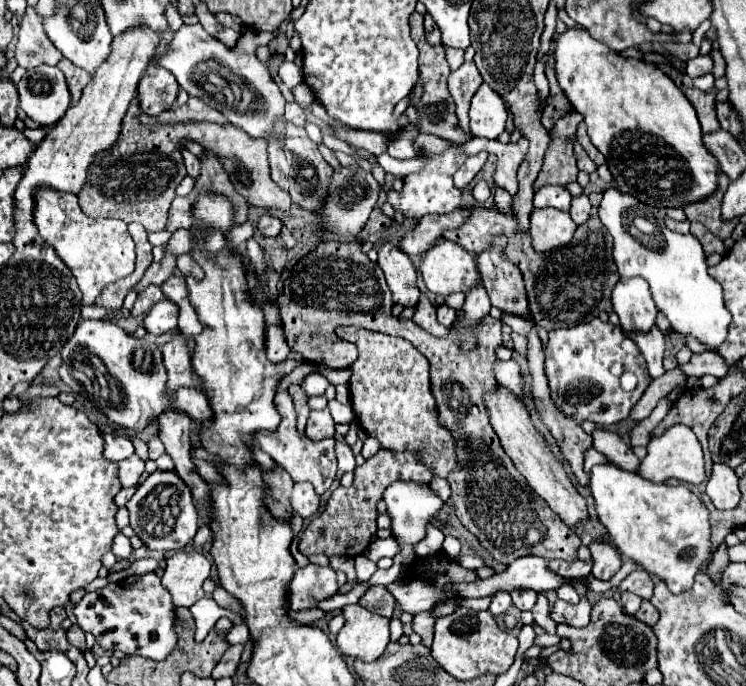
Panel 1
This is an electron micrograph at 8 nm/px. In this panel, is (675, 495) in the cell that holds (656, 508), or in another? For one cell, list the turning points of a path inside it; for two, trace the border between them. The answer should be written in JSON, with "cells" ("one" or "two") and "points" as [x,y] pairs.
{"cells":"one","points":[[668,505]]}

